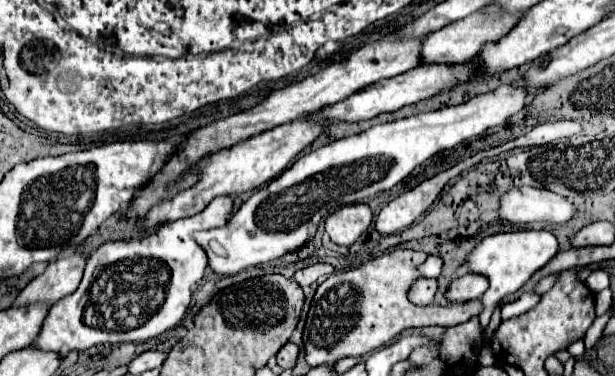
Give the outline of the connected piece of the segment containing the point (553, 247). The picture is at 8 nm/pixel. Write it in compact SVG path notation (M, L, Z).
M519 230L519 232L501 232L487 236L466 258L468 272L483 274L489 278L489 290L481 296L483 310L478 318L483 330L484 341L487 341L486 329L493 310L507 294L517 292L539 268L543 268L559 252L559 242L549 230Z

